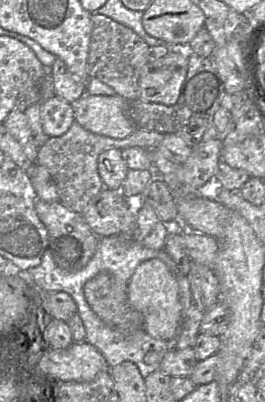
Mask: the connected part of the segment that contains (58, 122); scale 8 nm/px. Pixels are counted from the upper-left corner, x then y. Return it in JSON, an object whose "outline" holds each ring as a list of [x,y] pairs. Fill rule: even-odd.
{"outline":[[[56,95],[41,103],[40,117],[43,132],[48,138],[63,135],[75,122],[71,104]]]}

